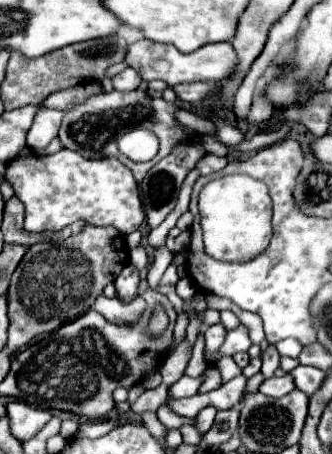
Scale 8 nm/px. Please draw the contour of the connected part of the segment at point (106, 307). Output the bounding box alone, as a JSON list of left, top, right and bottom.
[93,295,145,323]

